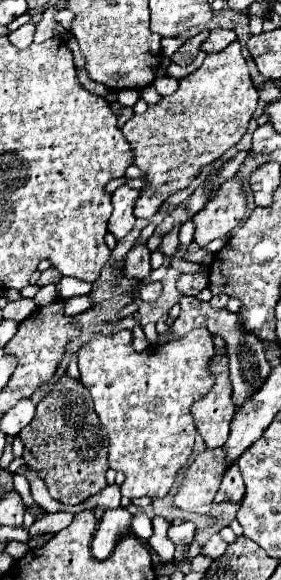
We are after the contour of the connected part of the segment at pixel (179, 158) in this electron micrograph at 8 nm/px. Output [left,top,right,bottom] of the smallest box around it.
[121,42,259,218]

